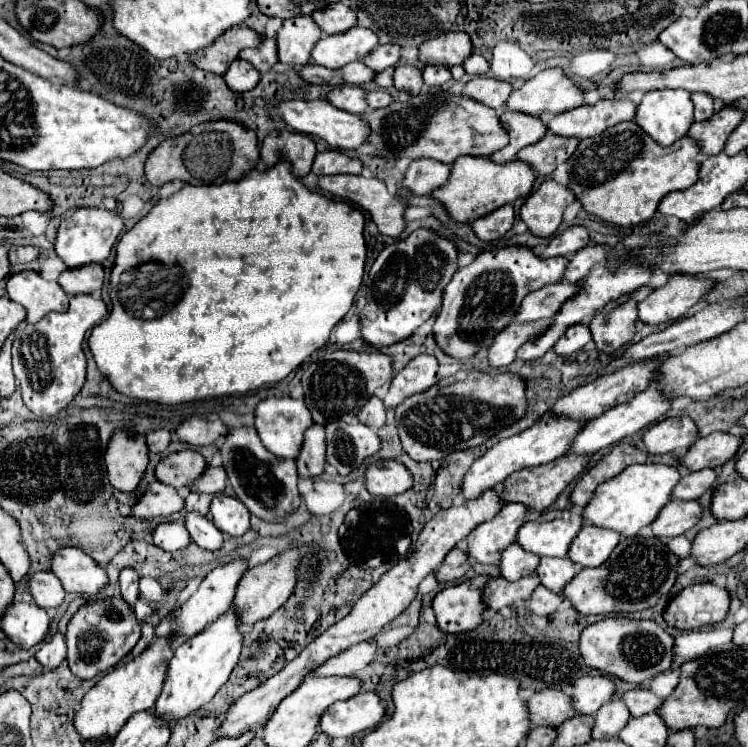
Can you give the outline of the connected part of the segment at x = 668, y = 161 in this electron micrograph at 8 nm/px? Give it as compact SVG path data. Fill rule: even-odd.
M624 121L624 123L618 123L618 125L602 131L602 135L588 137L588 139L580 141L572 159L568 159L570 189L582 201L584 209L588 213L600 217L602 221L614 223L614 225L620 225L620 227L642 225L642 223L646 223L654 217L664 195L668 195L670 191L676 191L676 189L686 189L692 183L696 183L696 177L698 177L698 171L700 171L696 157L700 153L702 153L700 141L692 139L690 135L684 135L676 143L662 147L646 131L640 131L636 121Z

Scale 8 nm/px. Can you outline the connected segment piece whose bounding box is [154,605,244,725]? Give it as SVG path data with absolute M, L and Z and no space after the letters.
M232 605L228 613L218 617L212 625L208 625L204 631L194 635L192 639L184 641L174 657L168 663L168 673L164 681L164 689L154 705L154 713L158 717L164 717L170 725L176 719L182 719L190 715L192 711L200 709L204 703L208 703L216 691L228 681L230 673L238 665L242 645L244 645L244 635L240 631L240 621L238 621L238 611Z

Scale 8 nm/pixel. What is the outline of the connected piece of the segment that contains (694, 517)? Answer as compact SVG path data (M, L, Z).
M670 499L660 511L660 515L652 521L652 535L660 541L666 541L670 537L678 537L684 531L692 529L700 519L702 507L698 501L680 501Z

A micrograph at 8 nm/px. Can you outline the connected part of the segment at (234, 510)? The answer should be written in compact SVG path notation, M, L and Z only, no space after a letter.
M214 495L210 505L214 525L232 537L240 537L250 527L250 513L246 505L230 495Z

